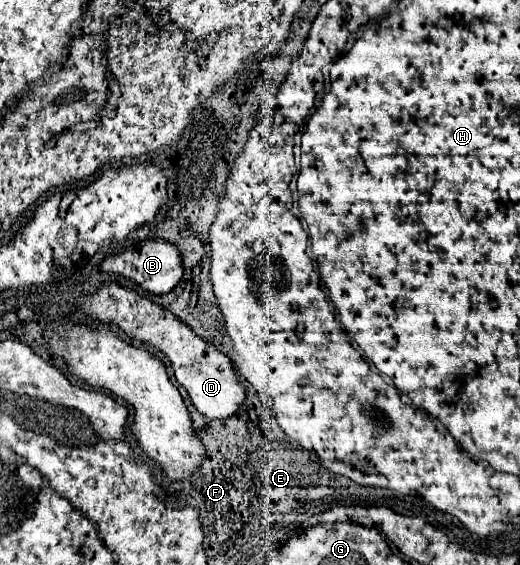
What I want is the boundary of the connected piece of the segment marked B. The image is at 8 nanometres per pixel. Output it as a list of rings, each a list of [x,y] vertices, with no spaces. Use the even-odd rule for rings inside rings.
[[[156,239],[156,241],[146,241],[136,249],[128,249],[124,253],[106,257],[100,265],[100,271],[110,273],[114,277],[116,275],[126,277],[126,279],[134,281],[136,285],[140,285],[144,291],[152,293],[152,295],[166,295],[174,289],[174,285],[182,277],[182,261],[180,261],[180,253],[174,245],[170,245],[162,239]]]

